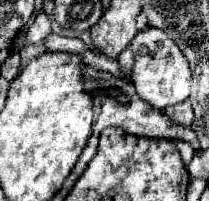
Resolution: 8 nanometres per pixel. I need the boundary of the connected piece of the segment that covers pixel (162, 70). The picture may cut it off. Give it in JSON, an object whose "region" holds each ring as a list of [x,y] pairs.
{"region":[[[147,27],[143,31],[137,31],[137,35],[131,41],[131,51],[135,57],[133,69],[131,69],[131,83],[137,91],[137,97],[147,101],[153,109],[163,111],[165,107],[177,105],[189,97],[189,87],[191,87],[191,69],[177,47],[177,43],[157,27]]]}

